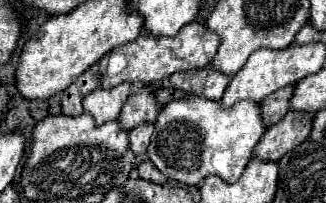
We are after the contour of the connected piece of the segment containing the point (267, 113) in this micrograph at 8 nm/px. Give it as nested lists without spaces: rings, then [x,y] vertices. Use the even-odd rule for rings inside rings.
[[[283,87],[275,93],[271,93],[265,101],[261,101],[263,107],[263,123],[273,125],[279,119],[283,119],[283,115],[289,111],[289,97],[293,93],[293,87]]]

